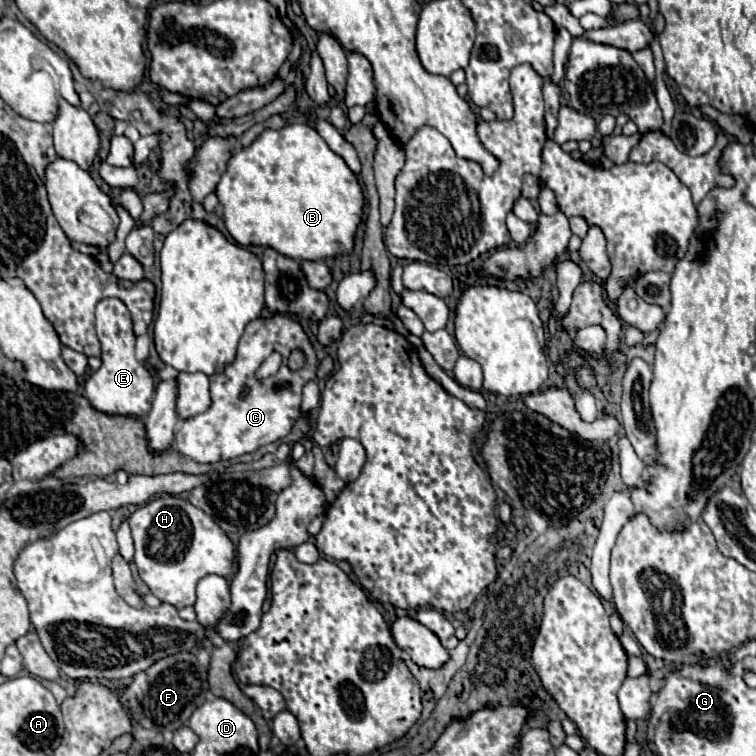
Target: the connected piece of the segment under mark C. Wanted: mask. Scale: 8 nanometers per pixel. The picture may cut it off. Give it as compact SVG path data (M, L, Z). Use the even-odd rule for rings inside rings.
M277 313L251 321L239 339L235 361L223 373L211 377L211 407L205 413L177 423L173 449L197 463L217 463L243 453L253 453L255 449L285 437L291 431L293 421L297 421L301 415L301 393L305 383L315 379L315 373L317 353L299 321ZM297 347L305 351L307 367L301 371L291 371L287 359ZM273 351L279 351L283 357L281 369L267 379L257 379L255 371ZM245 387L249 391L245 397L241 397Z

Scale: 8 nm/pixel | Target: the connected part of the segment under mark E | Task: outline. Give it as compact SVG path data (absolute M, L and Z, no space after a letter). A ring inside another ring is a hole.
M119 299L99 301L97 309L95 309L95 327L97 327L97 337L99 337L101 349L103 349L103 353L101 353L103 365L99 371L95 371L87 379L85 397L89 399L93 409L103 411L107 415L143 419L151 409L155 385L153 385L153 377L149 375L149 371L133 355L135 335L133 335L129 309Z

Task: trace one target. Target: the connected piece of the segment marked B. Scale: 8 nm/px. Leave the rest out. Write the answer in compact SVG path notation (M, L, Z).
M291 123L279 131L265 129L249 147L235 151L227 163L227 171L217 183L215 195L223 207L225 227L239 245L271 247L277 253L299 261L321 261L325 257L349 253L365 203L357 177L307 123Z

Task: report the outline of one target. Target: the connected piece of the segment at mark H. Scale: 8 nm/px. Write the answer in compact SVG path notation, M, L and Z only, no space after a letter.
M161 495L141 505L131 517L129 527L135 541L135 559L139 577L159 601L177 609L195 603L195 585L209 573L227 577L233 567L235 547L229 537L187 499L177 495Z

